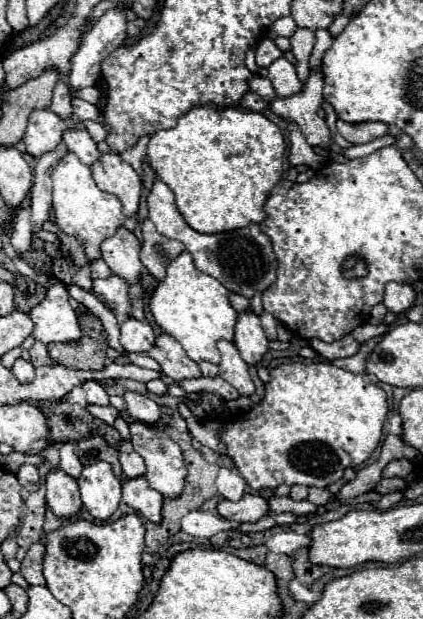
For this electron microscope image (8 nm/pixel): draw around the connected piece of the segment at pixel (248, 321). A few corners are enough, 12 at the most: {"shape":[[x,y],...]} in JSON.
{"shape":[[229,292],[237,312],[235,346],[257,364],[269,346],[251,300]]}

